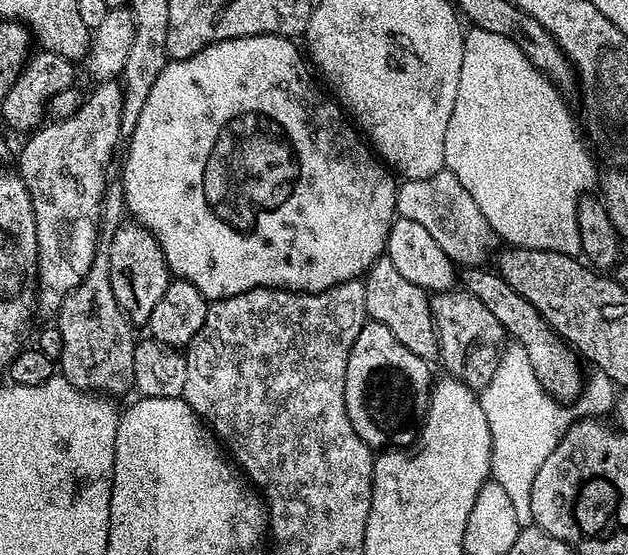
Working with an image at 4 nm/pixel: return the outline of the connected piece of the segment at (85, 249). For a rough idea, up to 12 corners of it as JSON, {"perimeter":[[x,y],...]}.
{"perimeter":[[123,87],[40,125],[17,173],[37,228],[37,310],[58,315],[101,239]]}

